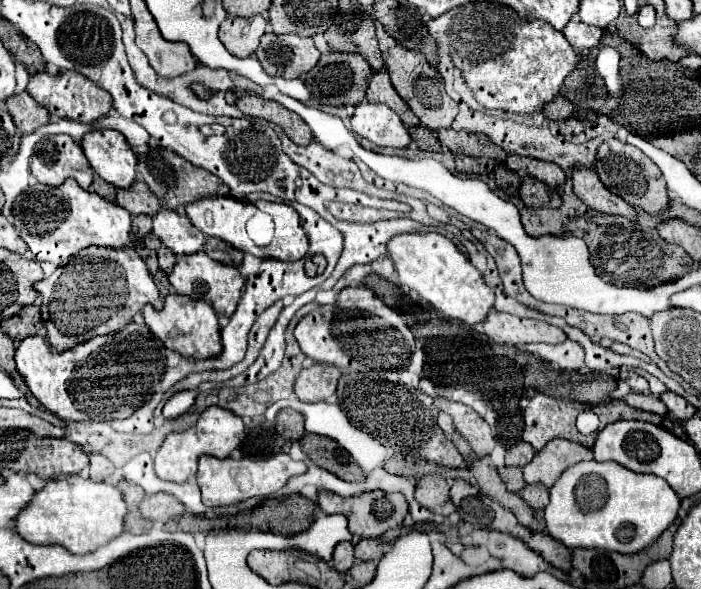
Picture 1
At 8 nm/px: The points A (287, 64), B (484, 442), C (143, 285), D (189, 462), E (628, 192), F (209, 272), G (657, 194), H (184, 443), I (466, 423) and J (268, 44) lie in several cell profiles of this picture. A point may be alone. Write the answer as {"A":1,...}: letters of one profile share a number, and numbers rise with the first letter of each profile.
{"A":1,"B":2,"C":3,"D":4,"E":5,"F":6,"G":5,"H":4,"I":2,"J":1}

